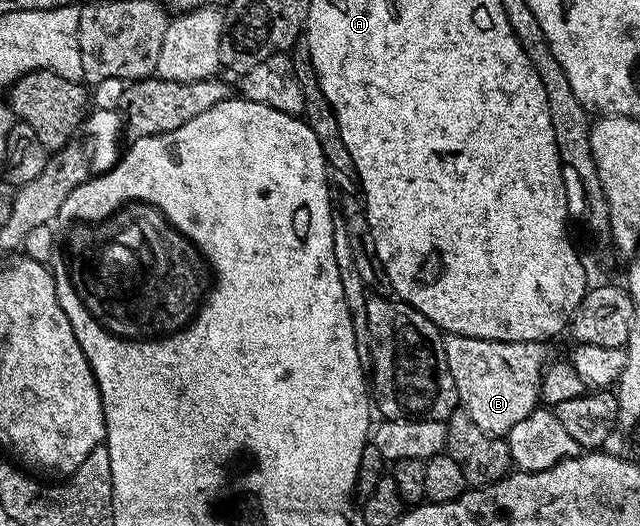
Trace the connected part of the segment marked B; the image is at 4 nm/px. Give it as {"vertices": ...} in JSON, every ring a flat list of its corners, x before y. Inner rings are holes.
{"vertices":[[458,333,445,338,444,355,448,359,448,371,452,371,452,383,456,383,461,408,466,410,480,431,505,438,520,419,528,419,532,410,539,408,541,379,548,364,546,347,546,341,485,341,479,337,461,337]]}

